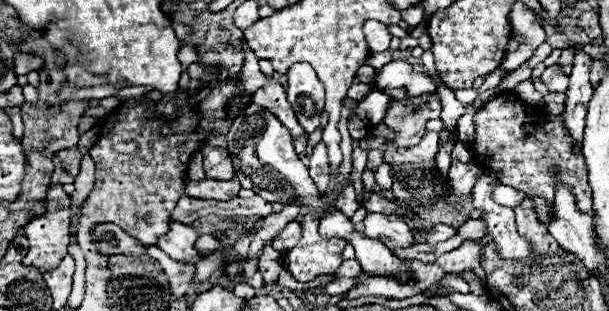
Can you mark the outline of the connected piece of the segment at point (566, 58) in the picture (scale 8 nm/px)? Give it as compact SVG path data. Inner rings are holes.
M565 47L563 49L563 53L561 53L561 59L559 59L559 65L563 67L563 71L565 71L565 75L569 75L571 73L571 67L573 67L573 55L575 55L575 47Z

